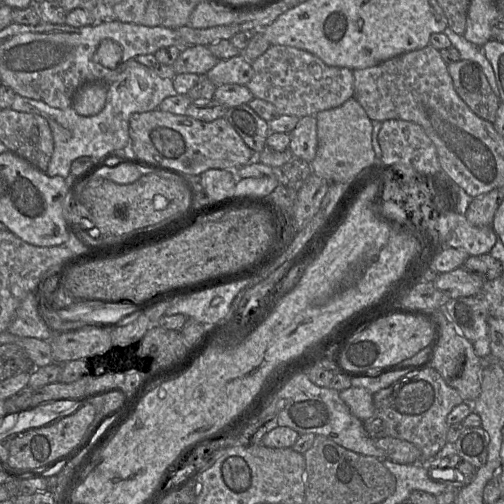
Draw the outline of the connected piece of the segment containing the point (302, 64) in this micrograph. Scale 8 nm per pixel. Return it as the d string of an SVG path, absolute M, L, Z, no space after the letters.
M270 45L265 53L252 63L254 75L246 84L254 97L272 103L279 115L295 115L299 118L316 115L320 111L336 108L354 95L353 71L346 67L330 66L314 54L285 45Z

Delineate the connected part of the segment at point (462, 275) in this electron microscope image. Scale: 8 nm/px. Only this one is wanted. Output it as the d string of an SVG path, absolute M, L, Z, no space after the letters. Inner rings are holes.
M461 266L450 272L440 273L433 283L449 299L454 299L479 294L485 281L482 276Z

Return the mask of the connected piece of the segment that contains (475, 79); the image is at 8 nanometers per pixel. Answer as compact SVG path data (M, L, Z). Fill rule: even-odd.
M460 59L447 64L457 94L480 118L493 123L500 98L492 90L479 64Z

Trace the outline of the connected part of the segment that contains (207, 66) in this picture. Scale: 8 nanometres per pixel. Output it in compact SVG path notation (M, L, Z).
M187 45L182 48L178 58L173 64L176 74L194 73L206 76L219 59L206 45Z

